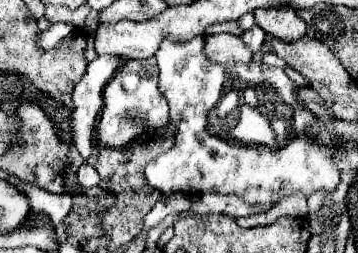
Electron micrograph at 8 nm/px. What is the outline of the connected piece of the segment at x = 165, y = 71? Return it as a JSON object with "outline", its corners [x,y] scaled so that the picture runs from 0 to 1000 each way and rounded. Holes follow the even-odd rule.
{"outline":[[[556,138],[556,146],[539,146],[534,162],[500,162],[500,170],[489,170],[489,162],[472,162],[472,154],[455,154],[455,162],[450,162],[450,178],[444,178],[444,194],[439,194],[439,209],[433,209],[433,233],[439,233],[439,265],[444,265],[444,360],[455,368],[455,383],[461,383],[461,391],[466,391],[466,407],[472,407],[472,462],[478,462],[478,478],[489,478],[489,494],[494,494],[494,526],[489,526],[489,573],[483,573],[483,581],[478,581],[472,597],[450,605],[450,613],[444,613],[439,628],[427,628],[427,636],[422,636],[422,644],[416,644],[411,660],[405,660],[405,700],[411,700],[411,723],[416,723],[422,739],[433,739],[433,747],[455,755],[455,763],[472,763],[472,755],[522,755],[522,763],[578,763],[578,755],[584,755],[584,763],[634,763],[634,771],[640,771],[640,763],[656,763],[656,771],[679,779],[679,787],[684,787],[684,794],[690,794],[696,810],[707,810],[707,818],[735,818],[735,810],[746,810],[751,794],[763,794],[763,779],[768,779],[774,763],[785,763],[785,771],[791,771],[791,763],[835,755],[835,763],[869,771],[869,763],[880,763],[880,755],[891,755],[891,747],[908,747],[908,755],[919,755],[919,763],[925,763],[925,755],[930,755],[930,747],[941,739],[941,723],[947,723],[947,660],[941,660],[941,644],[936,644],[936,628],[930,628],[930,597],[925,597],[919,581],[902,581],[902,573],[891,573],[891,565],[880,557],[880,534],[858,526],[858,502],[863,502],[863,494],[869,494],[869,486],[880,478],[880,455],[874,455],[874,447],[869,447],[869,439],[858,431],[858,415],[852,415],[852,407],[841,407],[841,399],[830,391],[830,360],[835,360],[835,344],[830,344],[830,336],[824,336],[824,328],[818,328],[818,320],[813,320],[813,312],[807,312],[807,304],[796,296],[796,281],[791,281],[791,273],[774,273],[774,265],[751,265],[751,257],[740,257],[740,249],[712,249],[712,241],[701,241],[701,249],[645,249],[645,257],[606,257],[601,241],[578,241],[578,217],[567,209],[567,178],[573,178],[573,146],[561,146],[561,138]],[[634,360],[662,360],[662,368],[668,368],[668,407],[662,407],[662,415],[707,415],[707,423],[718,423],[718,431],[729,431],[729,439],[768,439],[768,447],[779,439],[779,415],[796,415],[796,423],[802,423],[796,486],[791,486],[785,502],[779,502],[779,494],[763,494],[763,518],[768,518],[768,573],[729,573],[729,565],[707,565],[707,573],[696,573],[696,565],[679,565],[679,557],[673,557],[673,565],[662,565],[662,549],[656,549],[656,542],[645,534],[645,518],[634,518],[634,510],[628,510],[628,494],[623,494],[623,462],[612,462],[612,455],[606,455],[606,415],[612,415],[612,391],[623,383],[617,368],[634,368]],[[757,391],[768,391],[768,399],[779,399],[779,391],[802,391],[802,399],[791,399],[791,407],[774,407],[774,415],[768,415],[768,407],[746,407],[746,415],[735,415],[740,399],[757,399]]]}

